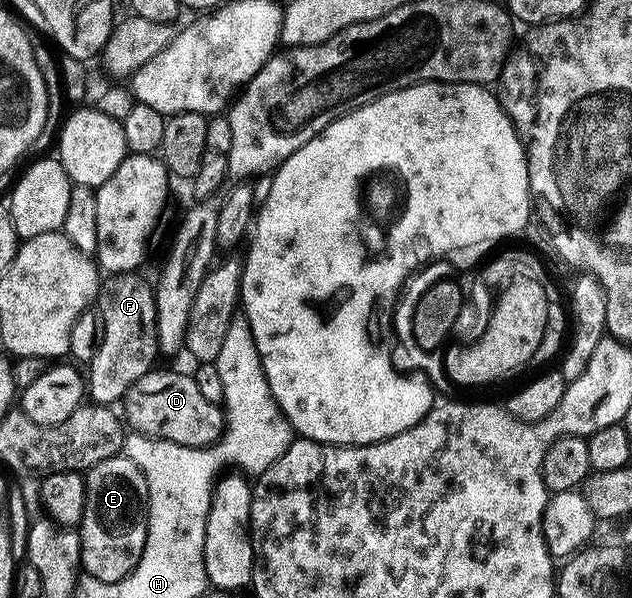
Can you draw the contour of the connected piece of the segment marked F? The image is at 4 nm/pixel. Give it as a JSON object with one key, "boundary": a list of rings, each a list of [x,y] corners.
{"boundary":[[[137,272],[115,273],[107,276],[98,290],[96,308],[104,319],[104,339],[96,355],[92,355],[92,359],[88,362],[88,376],[86,377],[88,397],[93,404],[113,406],[114,401],[121,402],[126,392],[132,387],[132,383],[136,383],[136,379],[140,379],[140,375],[144,375],[149,369],[155,368],[157,361],[154,360],[159,360],[154,291],[151,282],[148,283],[138,276]]]}

